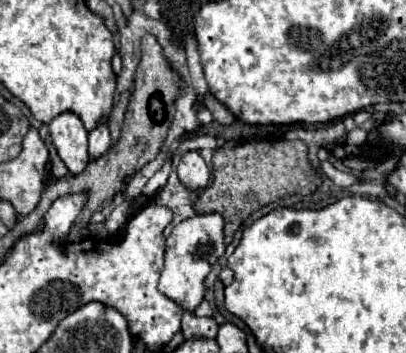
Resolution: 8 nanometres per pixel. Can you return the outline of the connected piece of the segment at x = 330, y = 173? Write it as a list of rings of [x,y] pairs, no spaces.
[[[321,147],[318,151],[318,158],[321,161],[321,172],[327,178],[329,178],[335,185],[345,188],[353,183],[359,182],[357,177],[354,177],[351,173],[337,170],[328,161],[328,152],[325,148]]]

